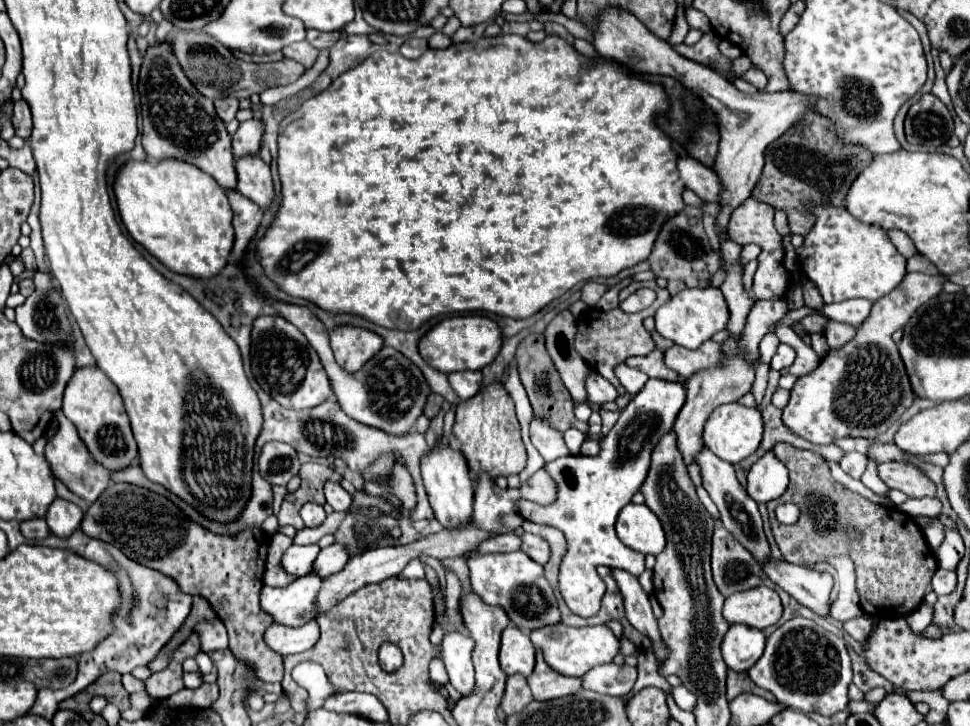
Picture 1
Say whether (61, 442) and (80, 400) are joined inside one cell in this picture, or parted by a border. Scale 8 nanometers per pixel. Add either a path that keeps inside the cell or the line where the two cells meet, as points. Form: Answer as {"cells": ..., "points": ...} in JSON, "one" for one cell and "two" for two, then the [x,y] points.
{"cells":"two","points":[[61,409],[64,415],[73,423],[81,442],[84,442],[94,461],[105,467],[105,470],[108,470],[111,474]]}

